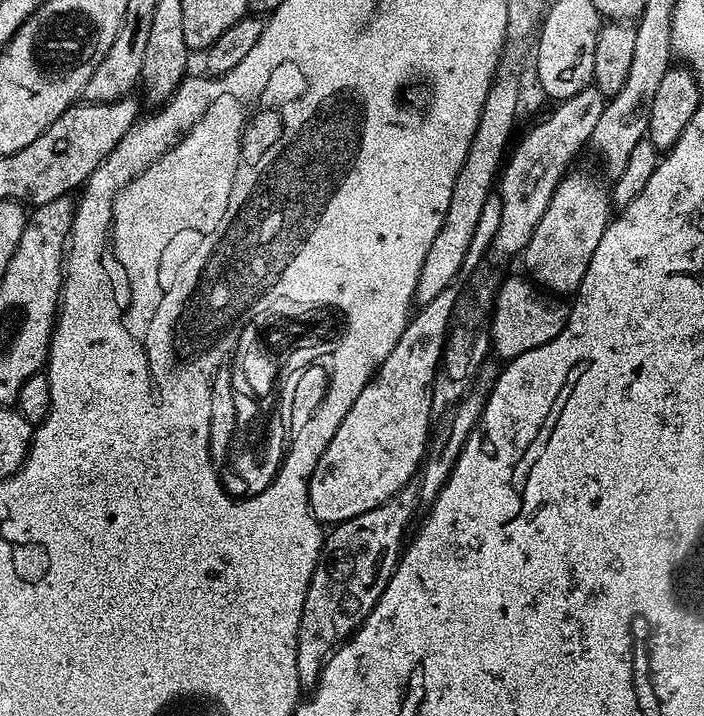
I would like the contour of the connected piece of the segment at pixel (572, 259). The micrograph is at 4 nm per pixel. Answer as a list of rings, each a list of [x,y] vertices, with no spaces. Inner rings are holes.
[[[565,171],[559,184],[553,187],[546,214],[542,214],[522,253],[523,271],[549,294],[578,291],[582,278],[586,278],[586,270],[590,270],[590,258],[594,258],[594,250],[598,250],[598,242],[602,242],[602,234],[614,212],[606,184],[604,188],[603,182],[588,172],[572,171]]]

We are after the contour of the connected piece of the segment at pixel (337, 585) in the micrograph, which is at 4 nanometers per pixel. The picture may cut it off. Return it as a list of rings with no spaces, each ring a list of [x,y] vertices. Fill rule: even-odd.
[[[411,482],[398,494],[387,499],[382,506],[335,525],[329,531],[331,532],[329,536],[327,533],[316,569],[310,578],[310,586],[306,590],[306,602],[302,602],[302,622],[298,622],[296,649],[298,650],[298,678],[301,685],[315,685],[320,679],[320,671],[323,670],[324,663],[332,657],[333,652],[340,647],[345,638],[355,633],[360,623],[370,614],[370,610],[374,610],[374,606],[382,598],[402,551],[404,530],[411,522],[418,506],[420,506],[419,487]]]

